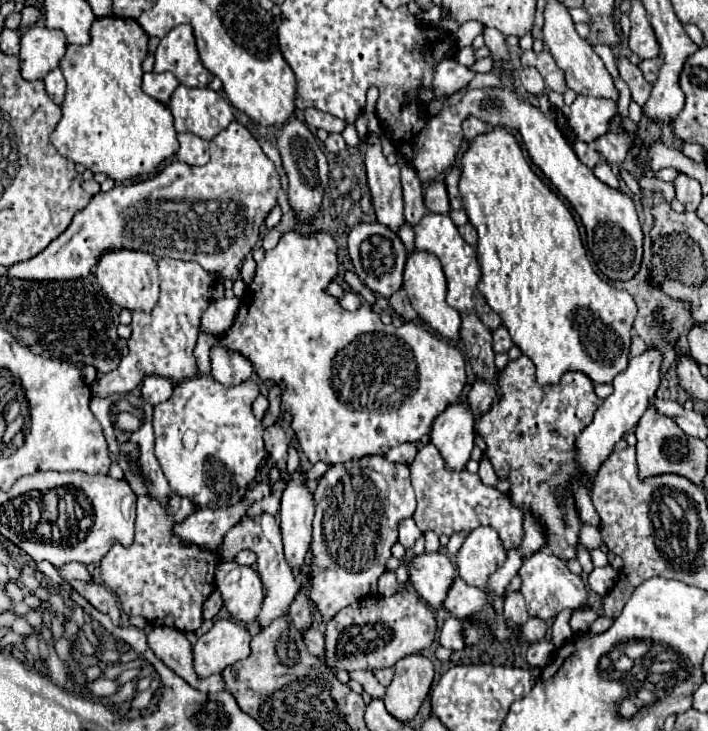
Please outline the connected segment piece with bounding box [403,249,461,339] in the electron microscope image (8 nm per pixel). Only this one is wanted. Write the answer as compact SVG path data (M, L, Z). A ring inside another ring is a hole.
M413 249L407 257L405 263L405 277L403 277L403 289L407 291L407 297L413 305L413 309L419 313L419 317L433 327L441 337L445 339L457 339L459 337L459 329L461 329L461 315L449 307L445 303L445 295L447 295L447 281L443 275L443 269L439 265L439 259L433 253L421 251L421 249Z

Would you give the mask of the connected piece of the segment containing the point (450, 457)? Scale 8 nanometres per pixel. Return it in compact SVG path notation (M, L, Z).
M461 401L449 405L435 421L431 431L431 443L439 449L443 463L451 471L463 471L467 467L471 449L475 445L475 417L471 409Z

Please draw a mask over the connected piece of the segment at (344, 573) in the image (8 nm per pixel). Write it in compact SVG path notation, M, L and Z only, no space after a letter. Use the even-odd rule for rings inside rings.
M371 455L359 459L357 469L355 461L331 465L315 489L315 501L311 541L315 567L309 599L321 611L325 621L329 621L339 609L377 593L377 579L391 557L391 545L397 541L397 523L411 517L415 511L415 493L409 483L407 465L389 463L381 455ZM361 485L373 491L371 495L375 495L375 499L359 499L357 489ZM365 503L369 503L369 507Z

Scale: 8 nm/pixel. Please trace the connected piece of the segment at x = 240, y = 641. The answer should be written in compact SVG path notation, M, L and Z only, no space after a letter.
M219 619L215 621L215 625L211 627L211 631L207 631L205 635L199 637L197 645L193 647L193 655L195 655L195 671L199 677L209 677L213 673L221 673L227 665L233 665L235 661L249 657L251 655L251 633L247 631L247 627L239 621L233 619Z

